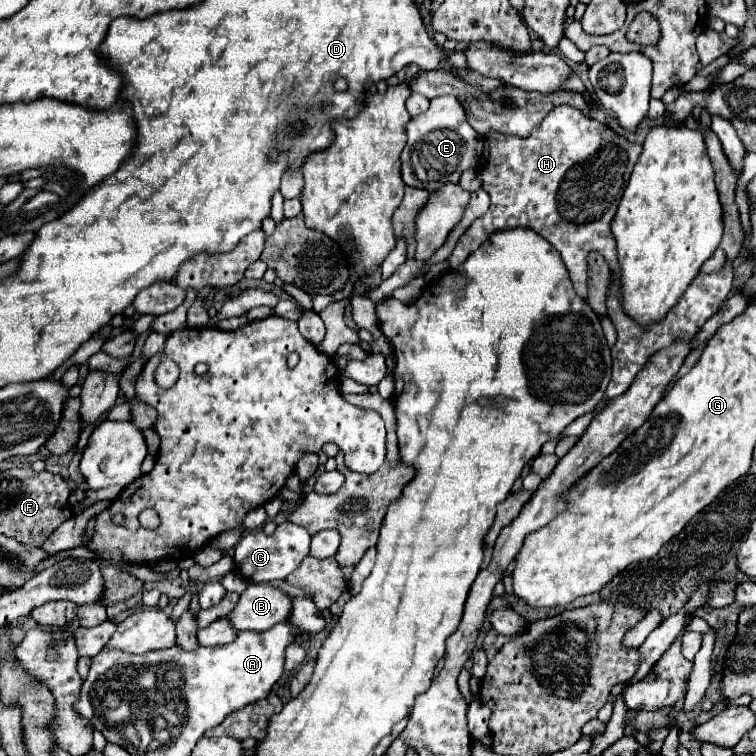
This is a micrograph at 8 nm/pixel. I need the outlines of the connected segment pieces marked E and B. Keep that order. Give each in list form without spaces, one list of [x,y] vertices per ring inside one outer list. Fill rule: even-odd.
[[[453,95],[431,99],[429,109],[407,123],[407,137],[409,139],[401,155],[401,175],[409,187],[437,191],[447,183],[459,183],[461,173],[475,167],[483,155],[483,141],[479,141],[479,133],[475,133],[475,129],[467,123],[465,107]],[[433,167],[441,173],[433,173]]]
[[[249,585],[243,591],[243,595],[239,597],[237,607],[229,613],[229,619],[231,619],[231,625],[235,629],[239,629],[239,631],[247,631],[247,629],[267,631],[277,623],[287,623],[289,621],[291,603],[293,603],[293,599],[285,591],[281,591],[281,589],[273,587],[273,585]]]

